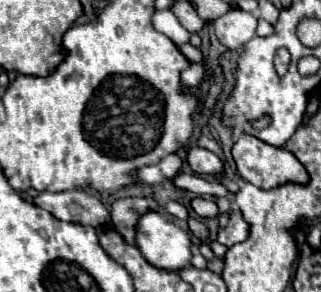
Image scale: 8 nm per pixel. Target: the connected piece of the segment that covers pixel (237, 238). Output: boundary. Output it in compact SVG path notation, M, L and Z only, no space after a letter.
M230 210L228 212L228 226L218 232L218 242L230 248L234 244L244 242L248 238L248 234L250 234L250 226L242 218L242 214L238 210Z

